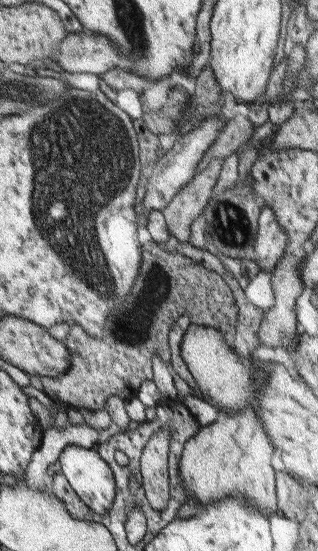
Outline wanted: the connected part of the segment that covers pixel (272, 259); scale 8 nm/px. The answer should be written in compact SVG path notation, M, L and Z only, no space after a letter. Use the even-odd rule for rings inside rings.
M265 206L259 211L257 232L253 243L256 258L252 262L261 271L268 273L274 264L281 259L288 244L288 236L284 228L278 223L273 210Z

